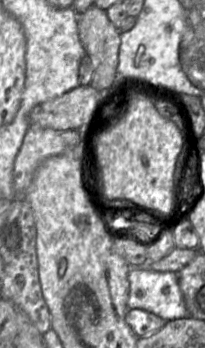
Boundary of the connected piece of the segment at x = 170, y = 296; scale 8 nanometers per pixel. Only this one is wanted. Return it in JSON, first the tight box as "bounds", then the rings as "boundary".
{"bounds":[129,267,188,321],"boundary":[[[131,267],[129,309],[142,309],[165,321],[185,318],[188,311],[176,272],[157,272],[148,267]]]}

